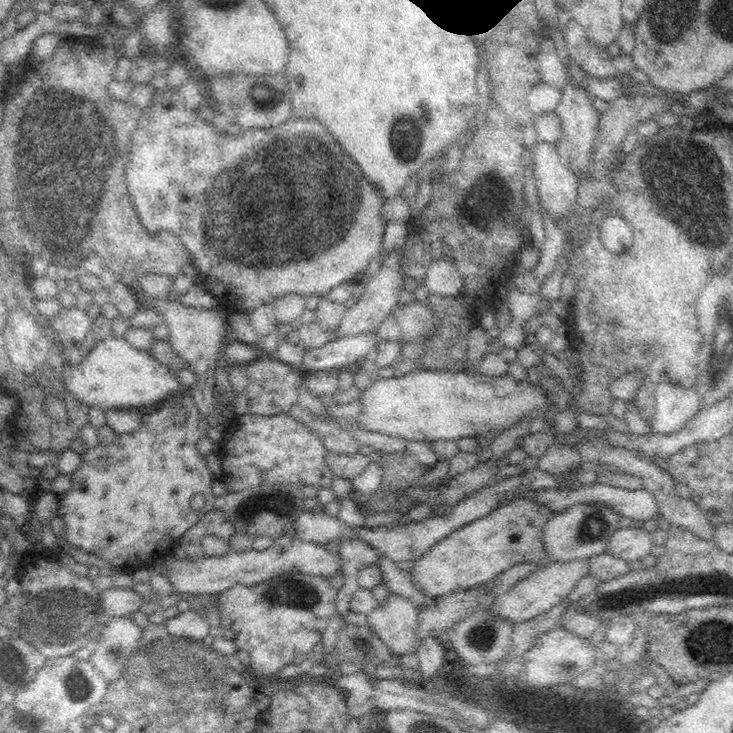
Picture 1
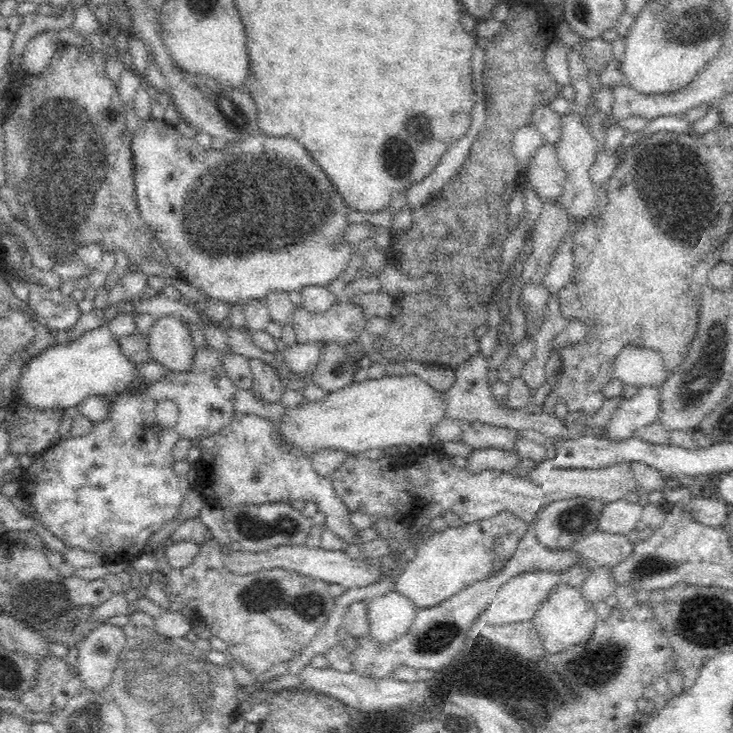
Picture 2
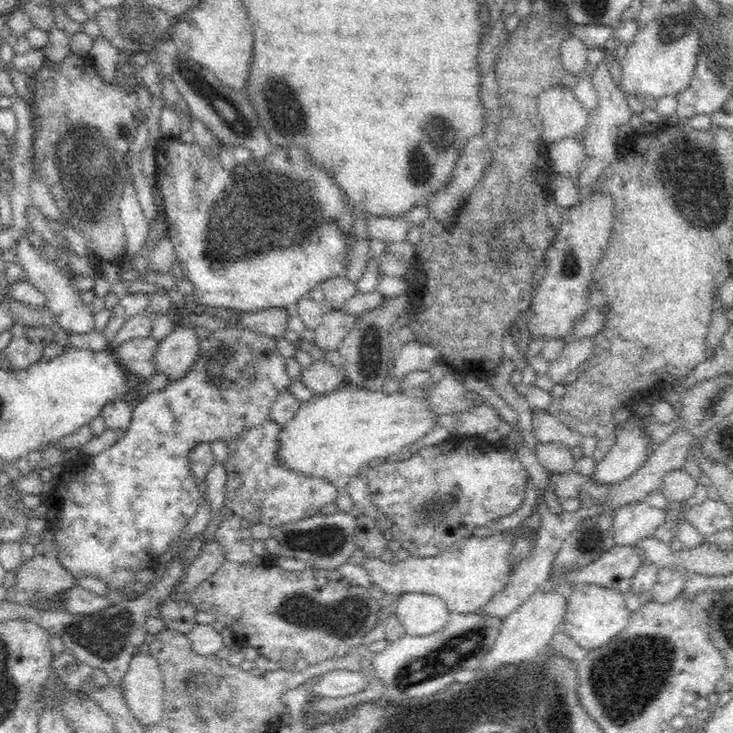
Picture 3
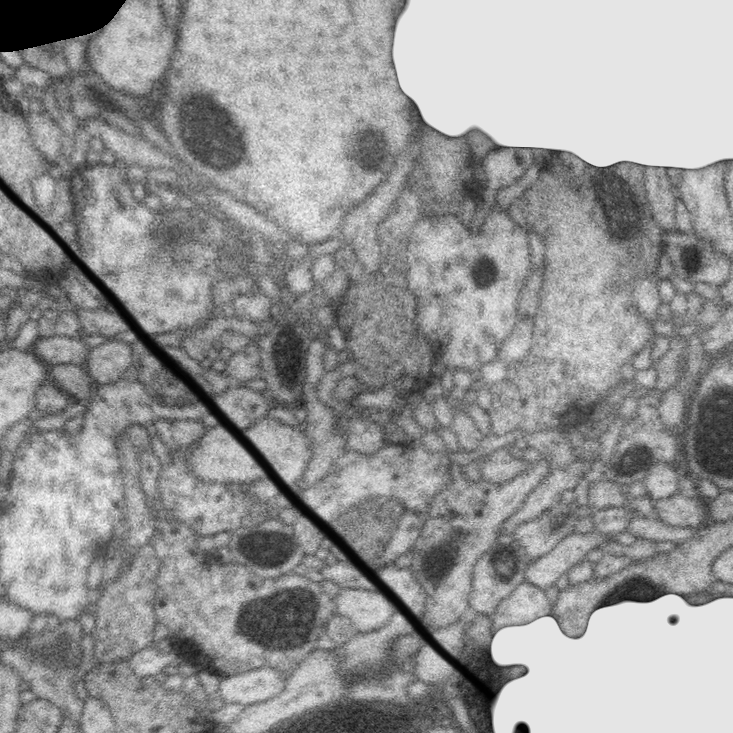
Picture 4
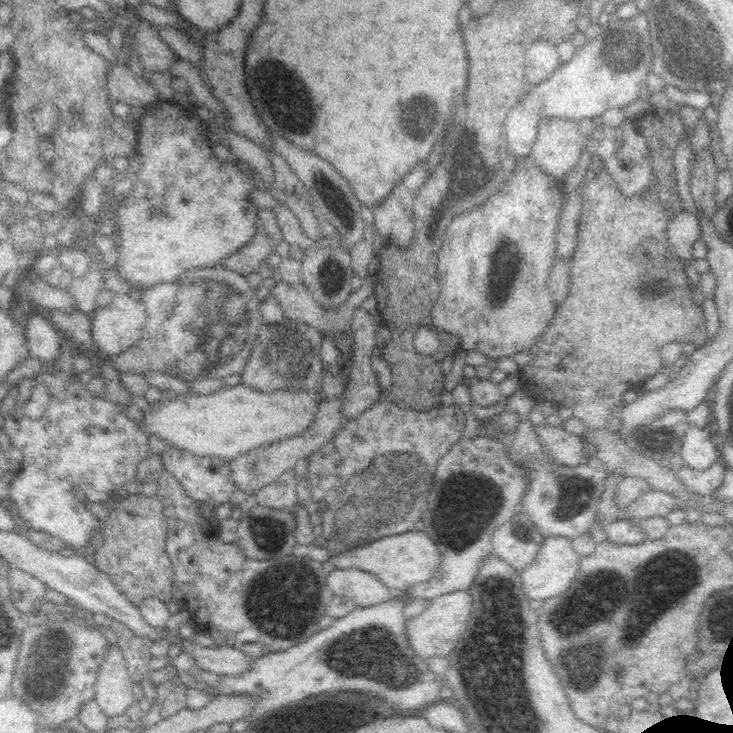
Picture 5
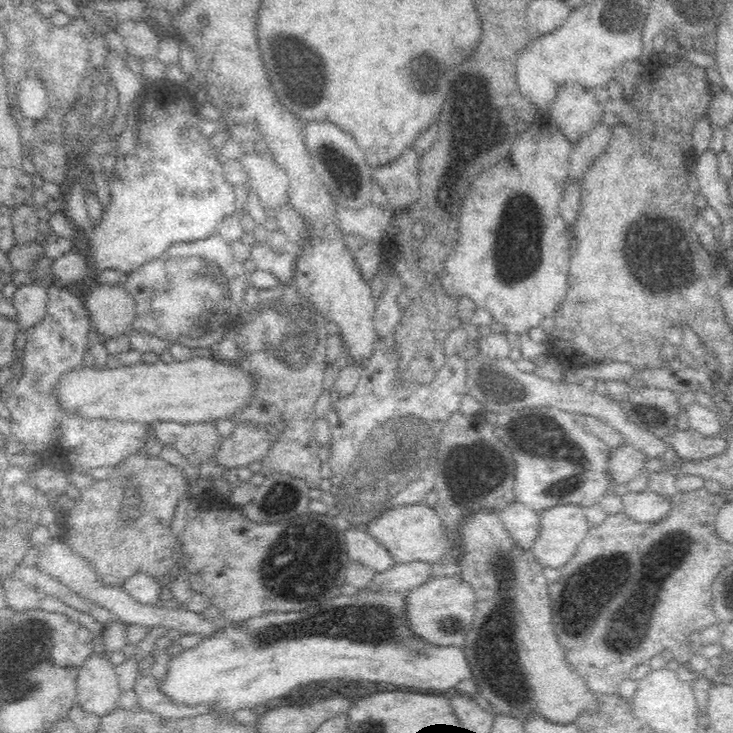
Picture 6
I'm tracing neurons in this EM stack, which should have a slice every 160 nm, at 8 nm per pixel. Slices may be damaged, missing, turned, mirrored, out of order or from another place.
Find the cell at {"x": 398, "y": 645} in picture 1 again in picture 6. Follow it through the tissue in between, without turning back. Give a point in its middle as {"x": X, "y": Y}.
{"x": 362, "y": 547}

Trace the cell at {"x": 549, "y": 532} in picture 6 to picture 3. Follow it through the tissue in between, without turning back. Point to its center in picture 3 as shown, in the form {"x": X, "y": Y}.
{"x": 595, "y": 616}

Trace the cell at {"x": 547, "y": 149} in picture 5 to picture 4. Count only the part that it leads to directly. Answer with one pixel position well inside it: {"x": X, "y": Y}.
{"x": 504, "y": 168}

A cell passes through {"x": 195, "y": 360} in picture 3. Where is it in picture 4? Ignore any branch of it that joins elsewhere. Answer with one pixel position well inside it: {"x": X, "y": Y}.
{"x": 109, "y": 361}

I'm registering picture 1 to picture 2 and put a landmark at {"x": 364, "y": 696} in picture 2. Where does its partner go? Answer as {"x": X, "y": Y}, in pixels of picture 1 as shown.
{"x": 357, "y": 688}

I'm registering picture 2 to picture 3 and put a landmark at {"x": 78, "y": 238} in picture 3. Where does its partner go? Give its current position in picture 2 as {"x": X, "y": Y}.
{"x": 52, "y": 216}

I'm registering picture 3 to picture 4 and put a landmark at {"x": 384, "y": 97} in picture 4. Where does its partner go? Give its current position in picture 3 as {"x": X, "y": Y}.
{"x": 451, "y": 76}

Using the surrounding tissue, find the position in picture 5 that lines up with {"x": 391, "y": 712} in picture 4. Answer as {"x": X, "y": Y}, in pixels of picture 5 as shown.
{"x": 393, "y": 688}

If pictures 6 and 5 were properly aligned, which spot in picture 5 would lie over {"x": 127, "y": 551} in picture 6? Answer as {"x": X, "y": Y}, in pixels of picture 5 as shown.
{"x": 130, "y": 567}

